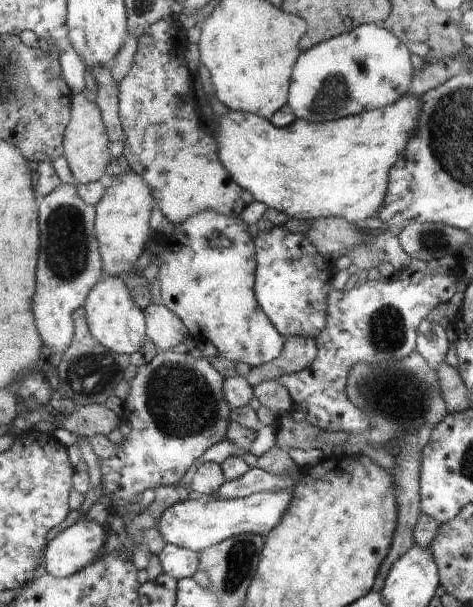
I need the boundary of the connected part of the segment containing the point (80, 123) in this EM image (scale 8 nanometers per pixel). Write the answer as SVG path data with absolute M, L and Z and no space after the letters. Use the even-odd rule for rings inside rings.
M75 93L73 100L73 126L69 126L69 134L64 134L65 153L71 174L77 185L85 185L99 180L111 162L110 140L107 128L100 114L100 108L96 106L95 100L89 100L86 94Z

